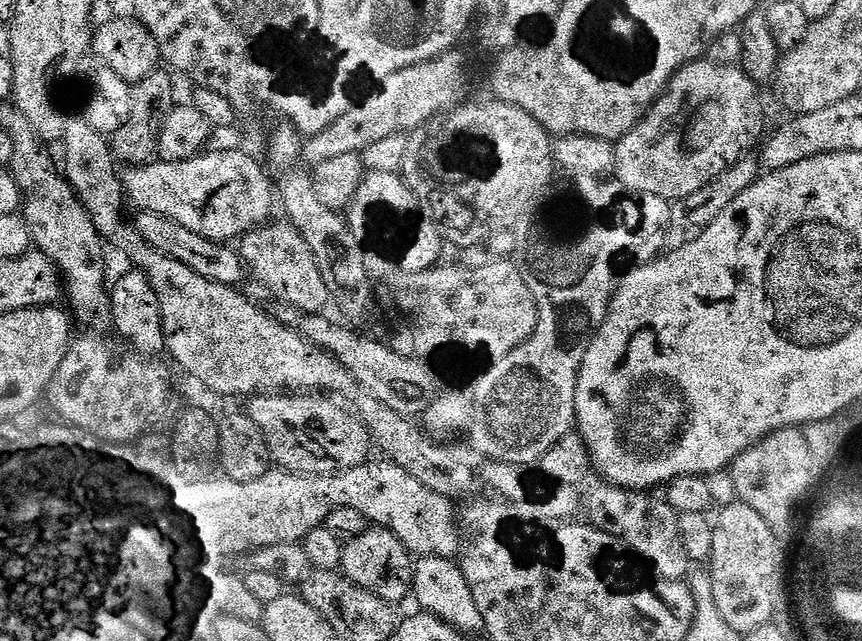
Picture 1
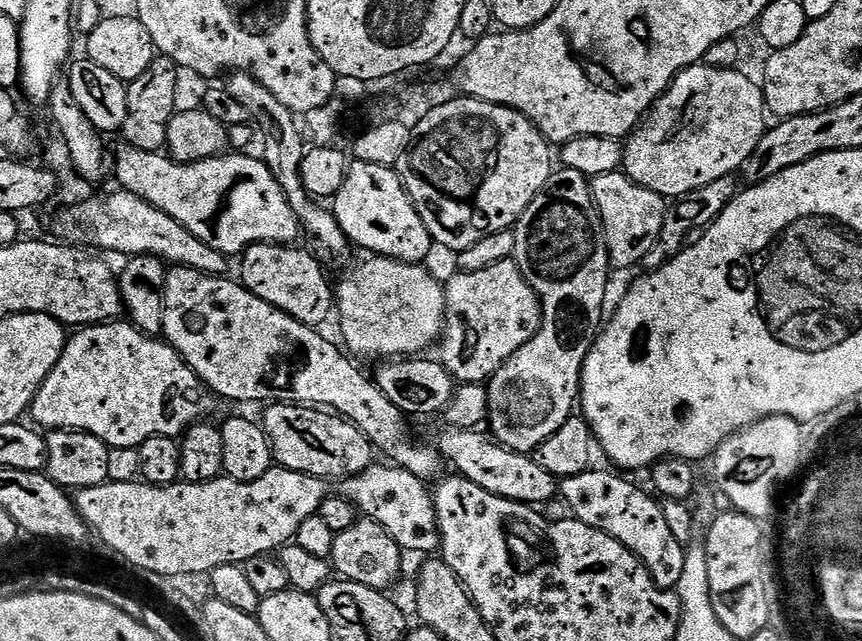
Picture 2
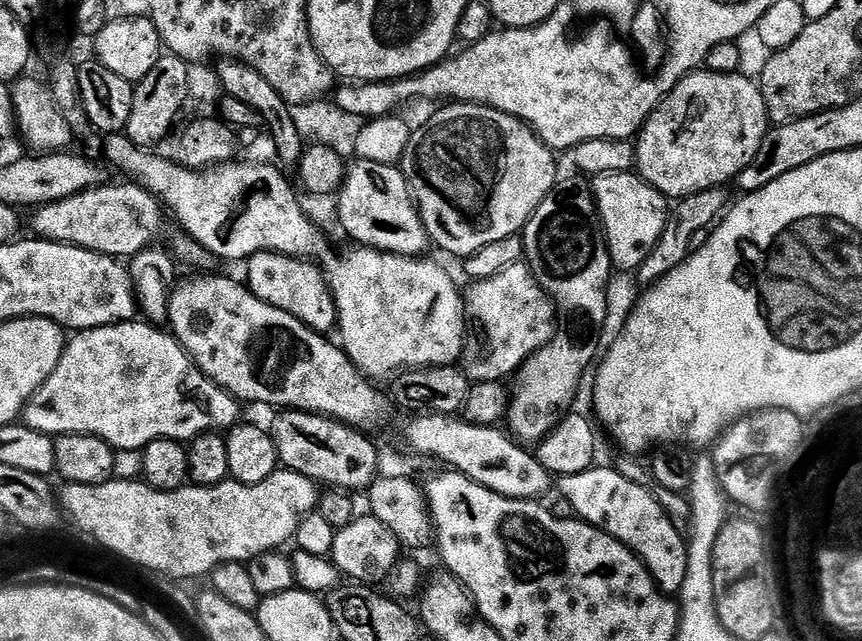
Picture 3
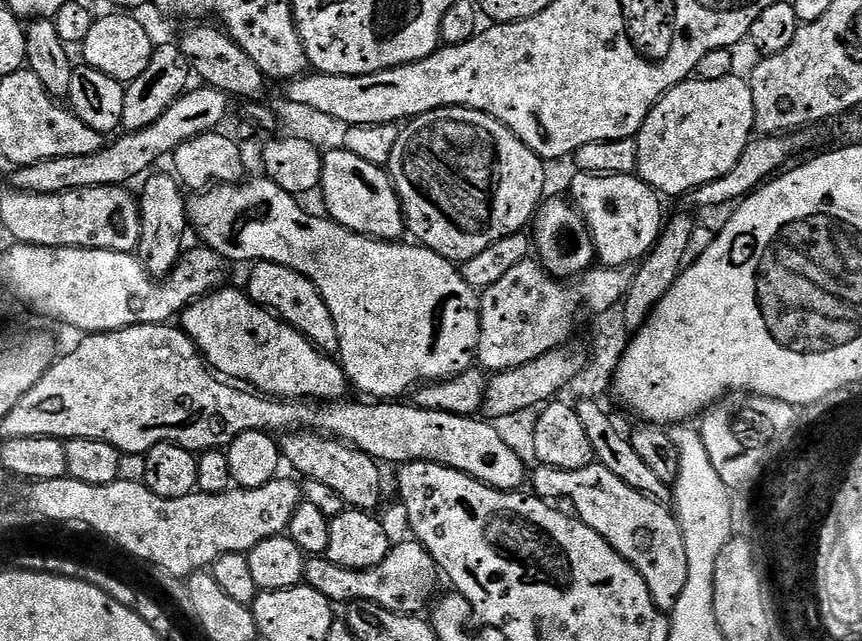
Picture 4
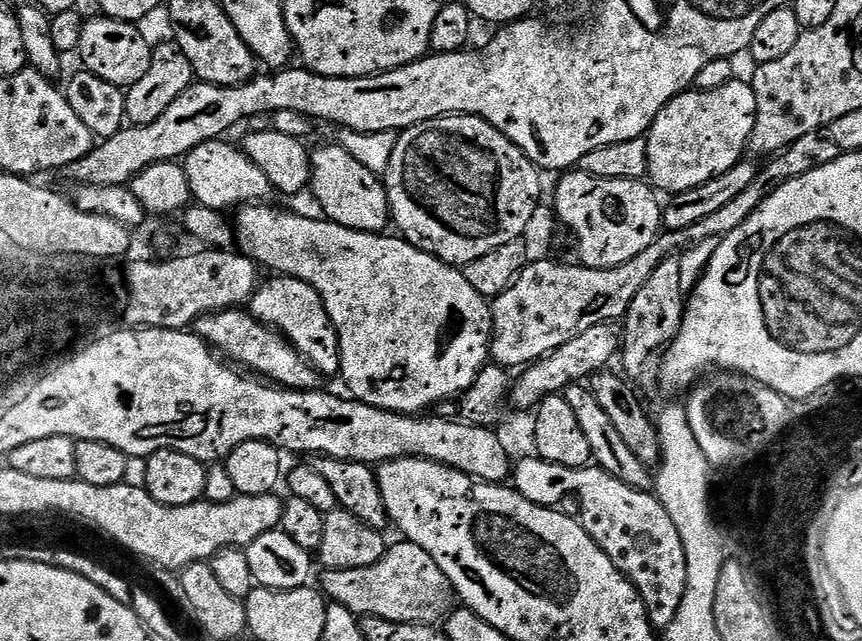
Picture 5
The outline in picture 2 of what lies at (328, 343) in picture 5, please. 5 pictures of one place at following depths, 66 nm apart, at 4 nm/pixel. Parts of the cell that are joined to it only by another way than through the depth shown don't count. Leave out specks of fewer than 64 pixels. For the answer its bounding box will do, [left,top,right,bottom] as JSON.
[239,244,334,329]

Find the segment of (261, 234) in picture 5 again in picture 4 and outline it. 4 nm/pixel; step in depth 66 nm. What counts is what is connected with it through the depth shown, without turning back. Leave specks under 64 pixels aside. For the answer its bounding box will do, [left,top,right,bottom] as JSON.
[187,178,480,402]

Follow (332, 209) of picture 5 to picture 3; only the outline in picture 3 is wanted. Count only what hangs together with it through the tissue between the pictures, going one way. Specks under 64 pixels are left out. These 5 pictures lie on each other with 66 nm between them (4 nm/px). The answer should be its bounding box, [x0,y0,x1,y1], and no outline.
[339,159,429,257]

